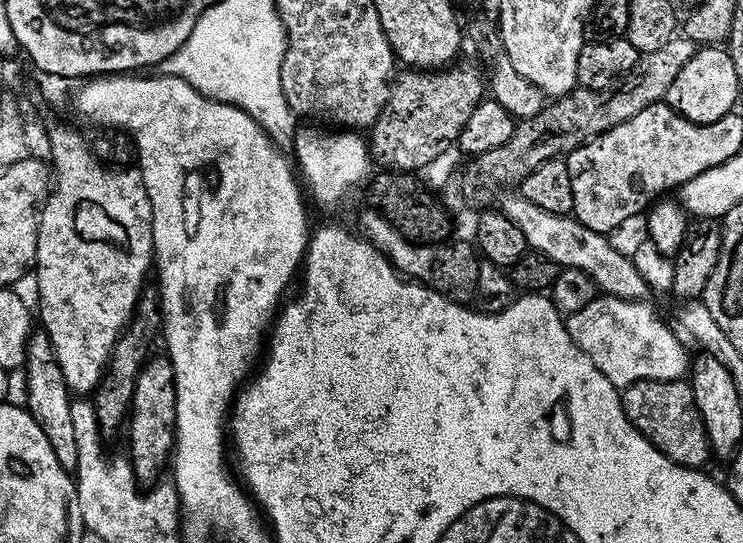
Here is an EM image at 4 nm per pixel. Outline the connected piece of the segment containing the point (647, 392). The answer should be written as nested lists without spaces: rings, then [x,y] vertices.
[[[636,380],[623,389],[621,404],[627,418],[656,448],[687,468],[700,468],[712,451],[698,414],[691,385],[678,380]]]

